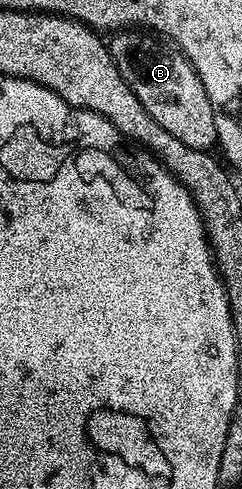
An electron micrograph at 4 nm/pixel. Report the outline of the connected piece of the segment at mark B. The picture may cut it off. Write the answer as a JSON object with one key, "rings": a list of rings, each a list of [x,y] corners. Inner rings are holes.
{"rings":[[[140,27],[113,32],[111,37],[107,47],[114,63],[122,79],[138,95],[138,103],[150,111],[154,123],[166,127],[174,139],[182,139],[186,147],[211,150],[217,144],[214,107],[210,95],[206,95],[206,87],[202,87],[202,79],[198,79],[198,71],[194,71],[183,53],[163,36]]]}

